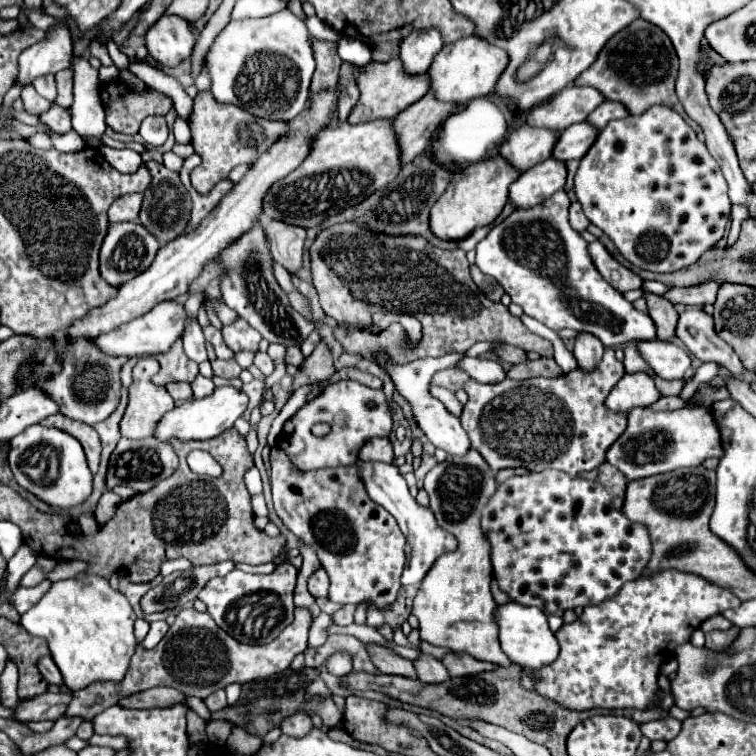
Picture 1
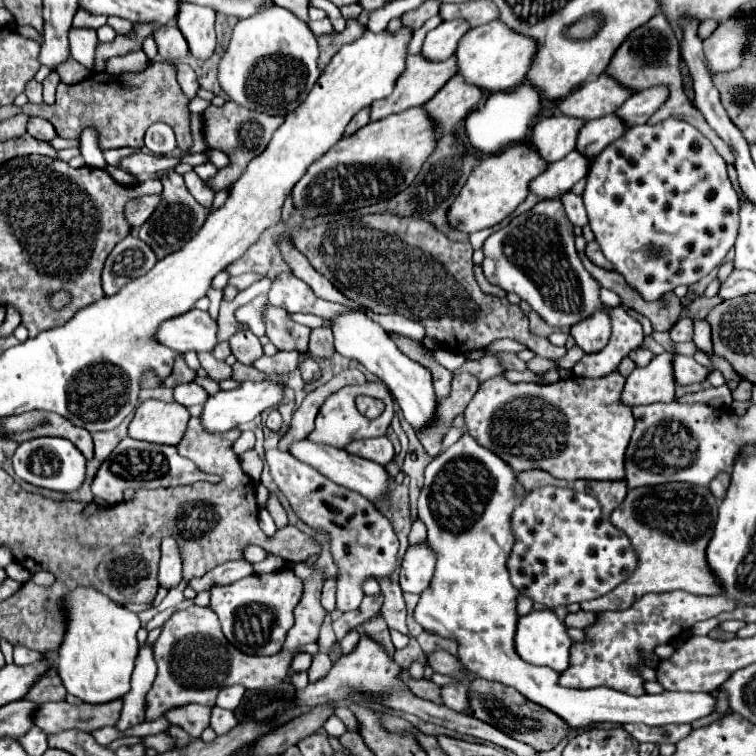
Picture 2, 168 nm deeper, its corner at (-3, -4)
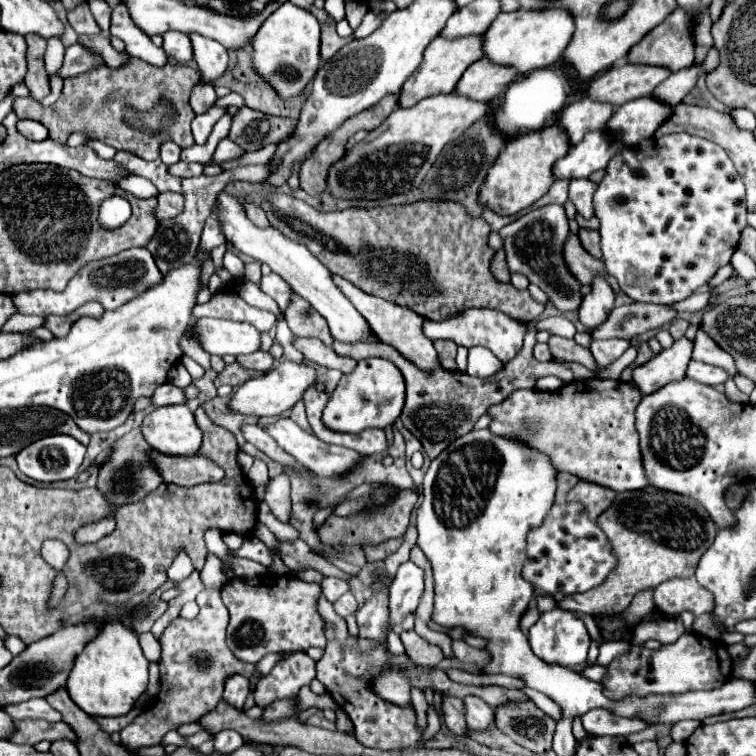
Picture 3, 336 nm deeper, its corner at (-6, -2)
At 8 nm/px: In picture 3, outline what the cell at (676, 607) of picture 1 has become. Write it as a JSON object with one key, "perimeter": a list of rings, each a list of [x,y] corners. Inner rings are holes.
{"perimeter":[[[694,577],[670,579],[656,587],[654,603],[656,609],[668,617],[676,617],[682,611],[692,611],[694,617],[698,617],[712,609],[712,595],[706,589],[700,589]]]}

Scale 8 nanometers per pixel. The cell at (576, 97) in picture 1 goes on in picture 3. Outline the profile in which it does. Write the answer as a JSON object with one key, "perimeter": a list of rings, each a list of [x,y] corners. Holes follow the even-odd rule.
{"perimeter":[[[614,65],[602,75],[594,77],[586,91],[586,97],[618,107],[632,99],[652,93],[664,79],[668,79],[670,73],[672,71],[668,67],[656,65]]]}

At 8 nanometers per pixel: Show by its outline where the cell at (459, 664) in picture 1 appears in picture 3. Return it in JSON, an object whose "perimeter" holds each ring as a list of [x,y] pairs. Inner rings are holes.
{"perimeter":[[[404,631],[400,633],[400,639],[404,643],[406,655],[420,667],[436,667],[444,659],[440,647],[430,645],[416,631]]]}

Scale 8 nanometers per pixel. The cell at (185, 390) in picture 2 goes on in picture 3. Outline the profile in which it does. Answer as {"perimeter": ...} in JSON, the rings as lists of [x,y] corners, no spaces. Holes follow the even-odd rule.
{"perimeter":[[[164,383],[160,385],[160,389],[154,391],[152,395],[152,407],[164,407],[164,405],[178,405],[184,403],[186,397],[182,393],[182,389],[174,387],[172,383]]]}

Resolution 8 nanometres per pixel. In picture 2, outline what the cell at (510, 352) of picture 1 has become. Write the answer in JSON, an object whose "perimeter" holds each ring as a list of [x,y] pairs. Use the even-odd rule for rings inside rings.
{"perimeter":[[[533,357],[531,361],[527,361],[527,369],[533,371],[533,373],[541,373],[541,371],[547,371],[555,367],[555,363],[552,360],[541,359],[541,357]]]}

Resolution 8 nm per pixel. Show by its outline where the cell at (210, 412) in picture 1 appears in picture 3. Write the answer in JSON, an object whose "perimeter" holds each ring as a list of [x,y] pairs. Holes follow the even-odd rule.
{"perimeter":[[[278,361],[274,369],[266,371],[262,377],[254,377],[238,387],[236,395],[230,401],[230,409],[244,415],[254,417],[278,417],[292,409],[304,395],[308,387],[316,383],[316,369],[308,363],[294,363],[294,361]]]}

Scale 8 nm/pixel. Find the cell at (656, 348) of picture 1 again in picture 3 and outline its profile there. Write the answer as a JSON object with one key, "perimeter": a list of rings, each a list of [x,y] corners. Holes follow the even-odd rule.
{"perimeter":[[[694,359],[690,361],[686,375],[700,381],[700,383],[706,383],[706,385],[720,385],[720,383],[726,383],[730,379],[728,371],[714,367],[714,365],[706,365],[702,361],[694,361]]]}

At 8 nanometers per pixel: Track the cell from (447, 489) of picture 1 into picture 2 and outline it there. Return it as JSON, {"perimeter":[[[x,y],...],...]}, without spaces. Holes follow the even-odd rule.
{"perimeter":[[[461,435],[461,439],[437,455],[429,467],[425,469],[425,485],[419,495],[419,505],[417,505],[417,515],[423,519],[427,525],[427,541],[437,551],[437,567],[435,575],[431,579],[431,585],[421,593],[421,599],[413,611],[415,621],[429,633],[439,635],[439,637],[449,637],[459,643],[459,661],[477,677],[483,677],[487,681],[497,681],[509,687],[515,687],[523,697],[527,697],[533,703],[539,703],[553,713],[561,715],[569,727],[585,727],[591,721],[603,723],[645,723],[651,727],[657,725],[667,725],[667,723],[693,723],[699,717],[705,717],[713,711],[715,697],[709,693],[677,693],[677,691],[663,691],[659,695],[641,695],[633,697],[609,687],[595,687],[595,689],[567,689],[557,683],[559,673],[549,669],[549,667],[537,667],[525,663],[515,651],[513,651],[513,631],[517,623],[517,611],[515,611],[515,599],[519,591],[511,585],[509,573],[505,569],[505,561],[509,557],[509,551],[513,547],[513,533],[509,527],[509,515],[517,503],[525,497],[525,489],[519,487],[515,481],[515,473],[501,463],[499,459],[499,469],[487,469],[495,467],[495,455],[491,451],[481,449],[469,435]],[[469,443],[469,445],[467,445]],[[465,447],[471,463],[465,465]]]}

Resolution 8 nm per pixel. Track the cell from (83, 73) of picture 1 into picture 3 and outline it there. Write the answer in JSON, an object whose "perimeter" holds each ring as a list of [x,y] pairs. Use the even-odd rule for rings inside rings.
{"perimeter":[[[82,3],[82,5],[74,7],[74,9],[70,9],[70,11],[68,11],[68,23],[72,25],[72,29],[74,29],[76,33],[90,33],[90,35],[100,33],[100,27],[98,27],[98,23],[94,21],[88,3]]]}

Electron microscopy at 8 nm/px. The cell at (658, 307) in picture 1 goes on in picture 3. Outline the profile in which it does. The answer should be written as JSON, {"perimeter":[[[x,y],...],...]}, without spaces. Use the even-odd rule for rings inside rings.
{"perimeter":[[[570,233],[568,239],[564,241],[564,247],[562,247],[562,255],[564,255],[564,261],[566,261],[566,267],[568,271],[576,277],[576,281],[580,285],[588,285],[592,281],[594,275],[604,275],[608,279],[608,283],[612,285],[614,291],[620,291],[616,289],[616,283],[608,277],[608,273],[604,271],[604,263],[600,259],[594,259],[578,241],[578,235]]]}

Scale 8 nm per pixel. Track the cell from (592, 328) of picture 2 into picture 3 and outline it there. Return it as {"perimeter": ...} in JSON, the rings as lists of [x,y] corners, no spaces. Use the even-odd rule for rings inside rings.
{"perimeter":[[[600,275],[592,279],[592,291],[584,295],[580,305],[580,321],[592,331],[596,325],[602,325],[608,319],[608,313],[614,305],[614,291],[608,281]]]}

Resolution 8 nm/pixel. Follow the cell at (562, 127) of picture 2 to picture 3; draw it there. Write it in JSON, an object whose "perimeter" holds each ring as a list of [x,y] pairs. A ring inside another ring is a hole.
{"perimeter":[[[580,99],[580,101],[570,103],[564,111],[560,111],[558,123],[568,131],[568,137],[574,145],[586,133],[604,129],[612,113],[614,113],[614,105],[598,103],[592,99]]]}

